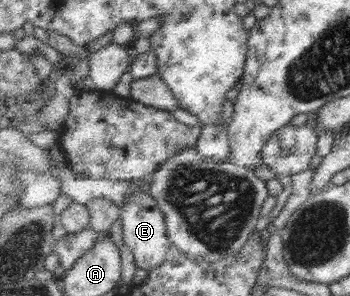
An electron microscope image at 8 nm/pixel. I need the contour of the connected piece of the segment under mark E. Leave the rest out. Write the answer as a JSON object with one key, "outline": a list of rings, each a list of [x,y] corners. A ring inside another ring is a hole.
{"outline":[[[139,182],[139,189],[127,197],[127,205],[122,207],[121,220],[124,227],[124,240],[123,243],[130,248],[134,255],[135,266],[145,270],[154,270],[167,260],[168,252],[173,246],[173,241],[168,233],[166,214],[159,208],[158,201],[149,193],[149,191],[141,191],[141,183]]]}

